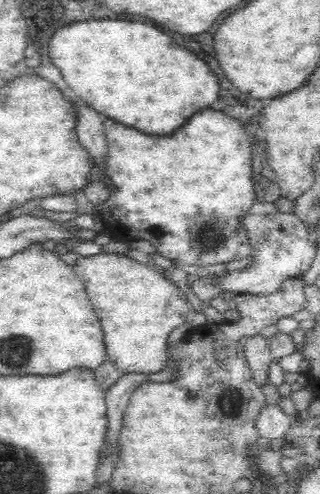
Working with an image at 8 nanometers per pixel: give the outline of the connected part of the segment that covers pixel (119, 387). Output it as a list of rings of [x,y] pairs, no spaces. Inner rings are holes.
[[[121,374],[109,391],[105,391],[107,406],[107,448],[118,443],[124,409],[129,405],[132,391],[146,380],[147,374]]]

